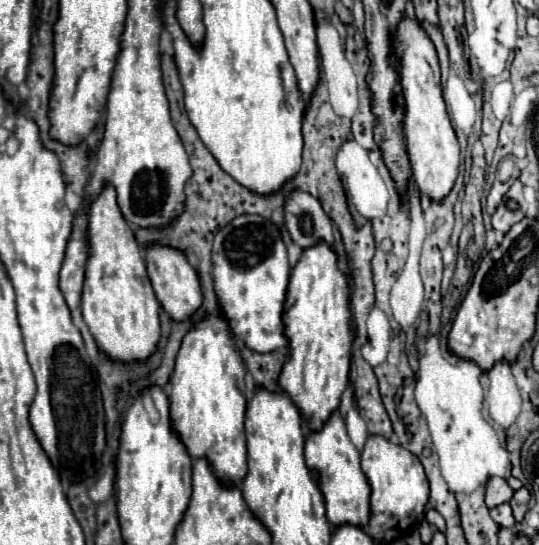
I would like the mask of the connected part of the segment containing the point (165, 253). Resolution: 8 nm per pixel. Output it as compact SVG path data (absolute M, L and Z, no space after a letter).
M153 243L153 245L145 247L143 255L147 261L147 273L149 273L151 285L155 289L159 303L163 305L163 309L175 321L183 321L183 319L191 317L199 309L203 295L199 289L197 271L195 271L195 267L191 267L187 255L179 255L179 251L175 251L175 247L163 247L161 243Z

